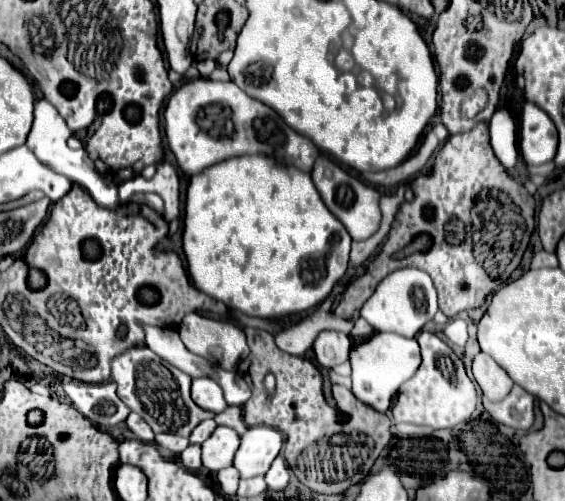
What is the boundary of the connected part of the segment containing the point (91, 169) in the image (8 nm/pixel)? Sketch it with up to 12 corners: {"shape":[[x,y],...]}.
{"shape":[[45,99],[35,103],[27,147],[43,165],[67,175],[97,205],[121,205],[85,149],[67,147],[71,129]]}

